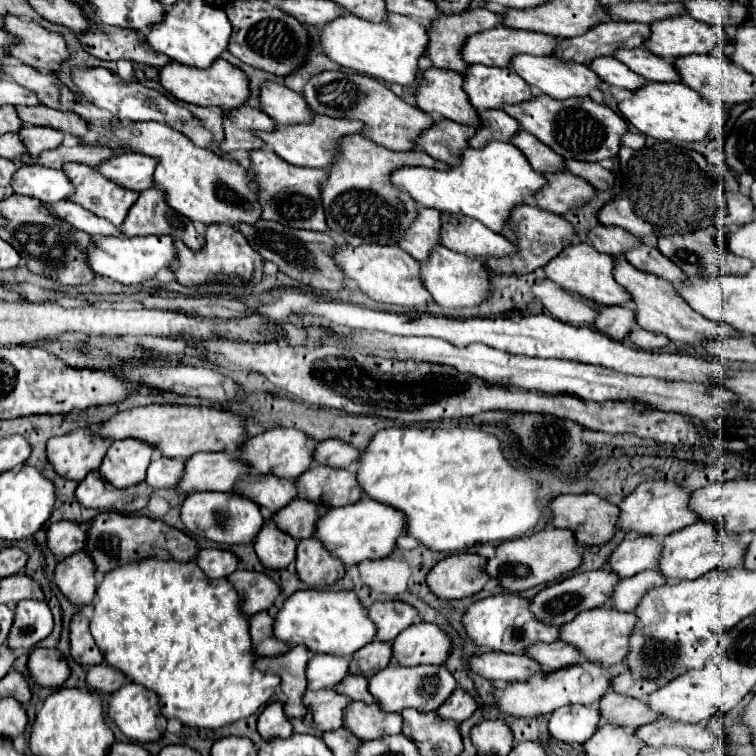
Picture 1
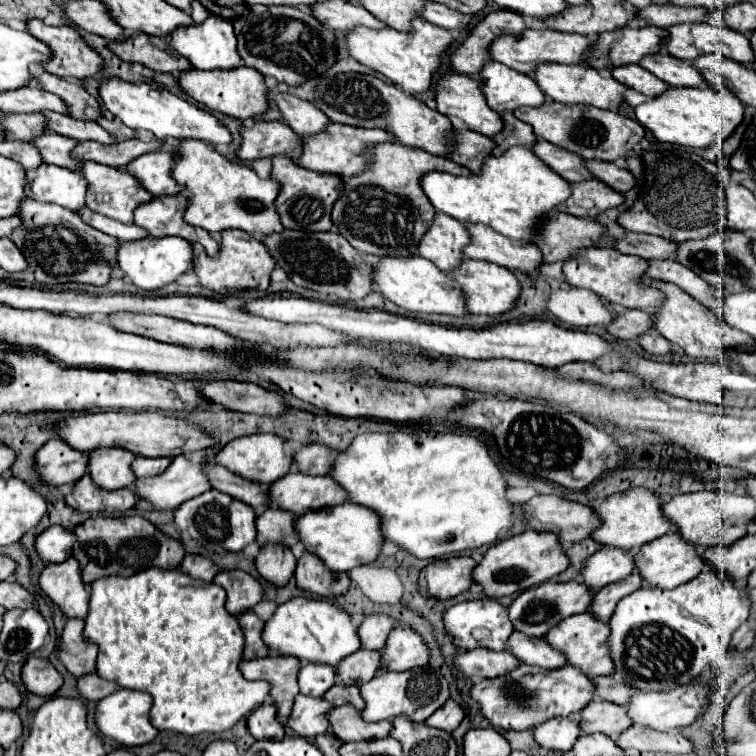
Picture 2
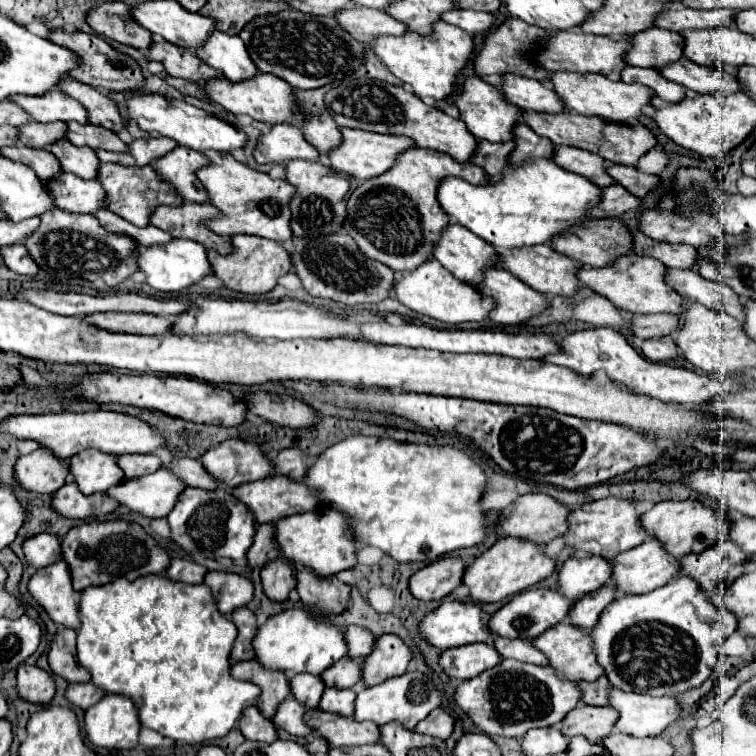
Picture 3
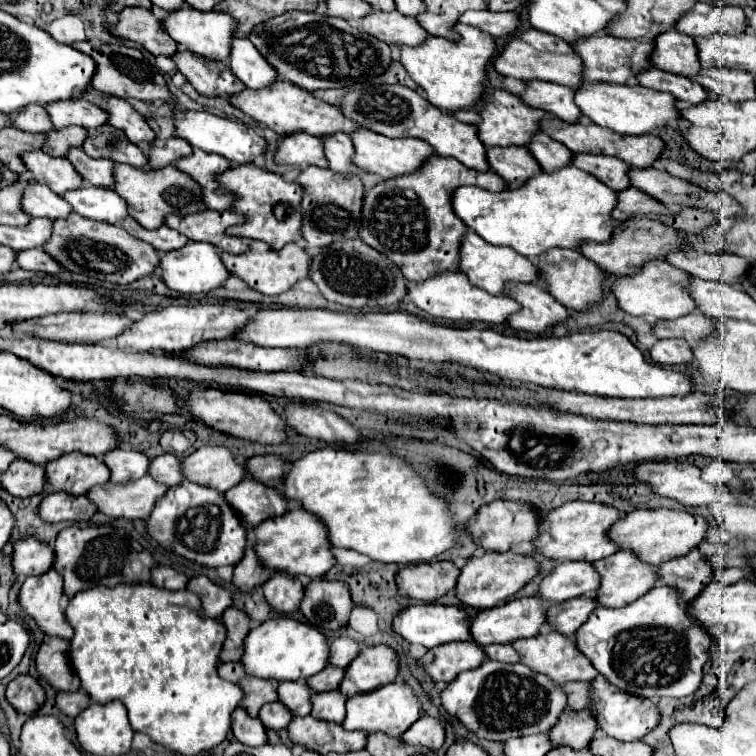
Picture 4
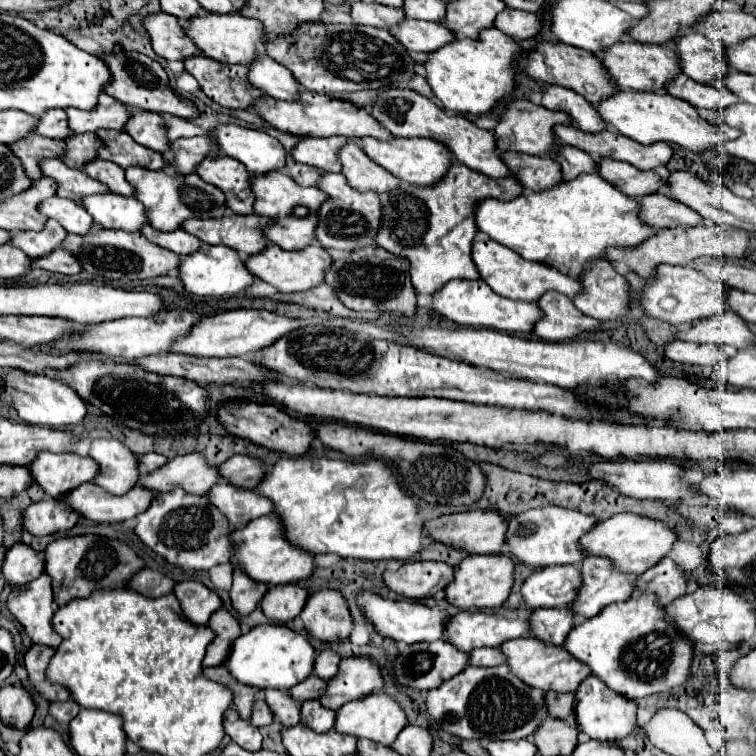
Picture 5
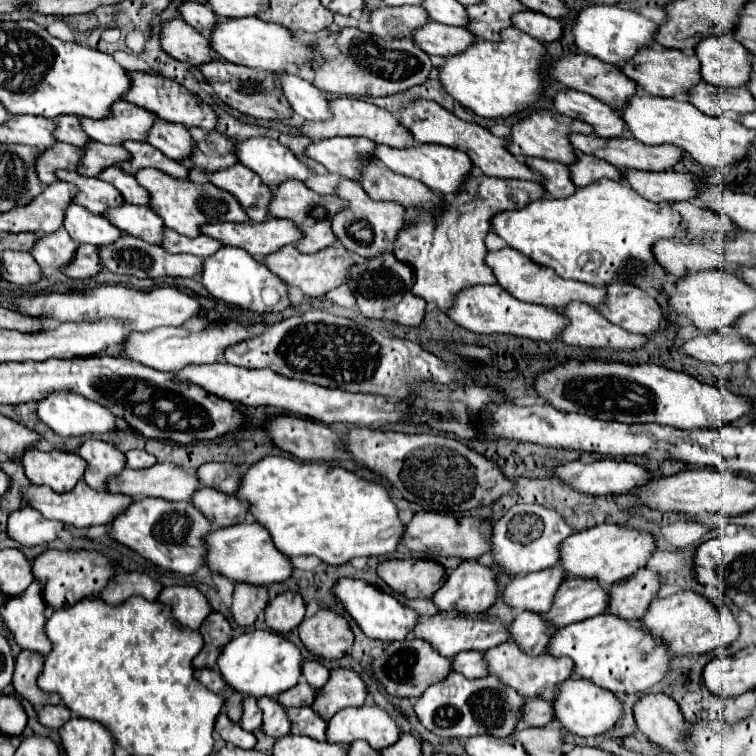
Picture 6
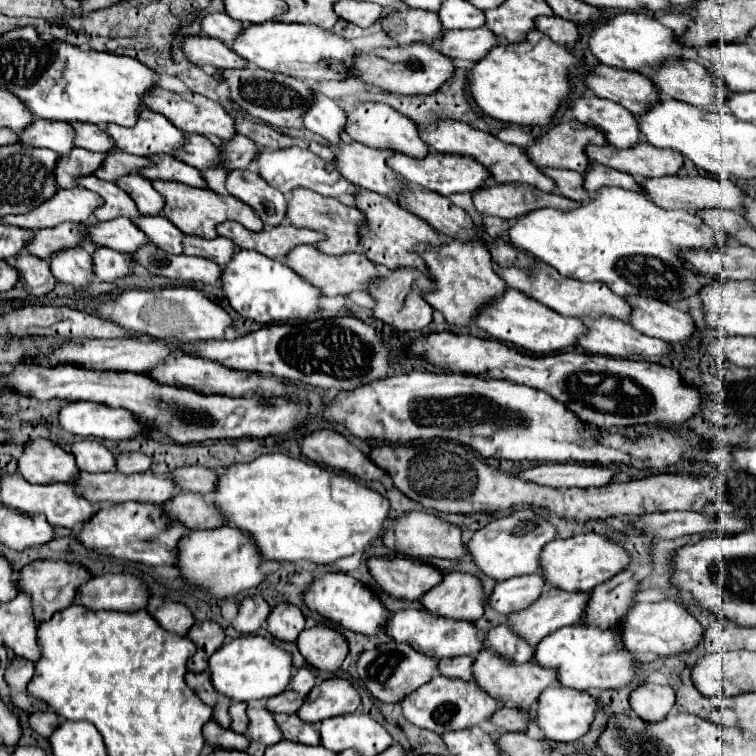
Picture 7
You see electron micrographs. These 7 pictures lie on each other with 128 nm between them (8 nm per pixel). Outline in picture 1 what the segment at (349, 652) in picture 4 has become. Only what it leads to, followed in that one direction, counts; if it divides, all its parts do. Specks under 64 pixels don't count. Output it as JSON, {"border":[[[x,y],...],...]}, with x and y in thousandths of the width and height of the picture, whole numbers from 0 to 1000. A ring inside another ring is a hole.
{"border":[[[532,794],[497,796],[489,802],[487,812],[500,831],[497,844],[508,849],[519,849],[532,833],[553,823],[553,807]]]}

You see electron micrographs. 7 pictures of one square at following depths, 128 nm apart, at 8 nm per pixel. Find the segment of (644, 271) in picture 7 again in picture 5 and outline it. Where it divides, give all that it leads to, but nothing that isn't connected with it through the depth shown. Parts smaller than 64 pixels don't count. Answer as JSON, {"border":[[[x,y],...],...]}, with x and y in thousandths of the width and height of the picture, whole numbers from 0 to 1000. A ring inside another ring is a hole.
{"border":[[[767,230],[759,238],[733,243],[717,254],[690,254],[680,265],[659,265],[659,262],[640,262],[627,272],[627,288],[635,307],[646,310],[651,317],[677,328],[693,344],[717,347],[725,352],[738,354],[741,360],[762,368],[772,347],[799,341],[799,331],[807,325],[841,325],[857,312],[865,310],[862,302],[852,299],[844,288],[844,270],[804,243],[794,230]]]}

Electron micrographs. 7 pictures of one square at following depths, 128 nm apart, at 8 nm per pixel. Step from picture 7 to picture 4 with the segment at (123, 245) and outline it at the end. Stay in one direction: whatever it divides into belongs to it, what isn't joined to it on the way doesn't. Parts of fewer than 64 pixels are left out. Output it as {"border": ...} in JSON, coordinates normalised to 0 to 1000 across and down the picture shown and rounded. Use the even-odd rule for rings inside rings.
{"border":[[[34,238],[34,249],[29,254],[29,280],[34,280],[37,286],[56,286],[56,288],[85,288],[95,280],[95,275],[90,275],[90,267],[82,265],[77,257],[71,257],[69,251],[63,251],[58,243],[45,241],[45,238]]]}

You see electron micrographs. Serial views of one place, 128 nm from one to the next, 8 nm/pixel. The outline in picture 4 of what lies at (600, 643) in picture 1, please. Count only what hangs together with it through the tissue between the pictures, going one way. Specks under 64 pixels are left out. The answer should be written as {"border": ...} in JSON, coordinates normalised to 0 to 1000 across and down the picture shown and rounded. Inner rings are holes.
{"border":[[[728,833],[728,836],[717,836],[706,844],[693,844],[693,847],[683,847],[680,849],[680,857],[688,860],[688,865],[693,868],[690,878],[701,878],[704,886],[709,889],[717,889],[722,894],[728,894],[735,905],[749,905],[754,899],[772,899],[772,902],[783,902],[783,897],[791,894],[788,884],[780,878],[780,873],[765,860],[762,854],[762,847],[754,844],[754,841],[746,841],[735,833]]]}

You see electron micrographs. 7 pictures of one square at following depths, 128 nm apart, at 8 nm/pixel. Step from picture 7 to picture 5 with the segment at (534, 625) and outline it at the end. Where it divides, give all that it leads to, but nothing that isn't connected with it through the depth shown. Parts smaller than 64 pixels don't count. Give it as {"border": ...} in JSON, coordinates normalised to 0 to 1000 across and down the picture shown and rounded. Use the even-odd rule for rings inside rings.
{"border":[[[780,735],[770,743],[770,780],[754,804],[762,804],[762,812],[783,817],[812,796],[825,796],[841,783],[844,762],[820,757],[810,741]]]}

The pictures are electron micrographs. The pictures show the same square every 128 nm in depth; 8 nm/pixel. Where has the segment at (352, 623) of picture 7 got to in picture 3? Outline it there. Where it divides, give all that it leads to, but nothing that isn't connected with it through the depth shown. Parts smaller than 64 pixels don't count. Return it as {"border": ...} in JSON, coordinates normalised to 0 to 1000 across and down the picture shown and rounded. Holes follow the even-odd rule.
{"border":[[[585,796],[561,817],[556,836],[571,854],[585,860],[627,849],[651,852],[653,847],[638,804],[627,796]]]}

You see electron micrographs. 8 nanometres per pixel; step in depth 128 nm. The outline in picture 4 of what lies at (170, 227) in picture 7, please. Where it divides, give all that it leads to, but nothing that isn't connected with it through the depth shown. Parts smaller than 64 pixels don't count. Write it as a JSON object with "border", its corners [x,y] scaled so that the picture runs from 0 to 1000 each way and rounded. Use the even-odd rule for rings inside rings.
{"border":[[[108,246],[103,251],[90,251],[82,262],[98,275],[101,283],[122,291],[135,291],[143,296],[156,296],[167,280],[167,267],[146,249]]]}

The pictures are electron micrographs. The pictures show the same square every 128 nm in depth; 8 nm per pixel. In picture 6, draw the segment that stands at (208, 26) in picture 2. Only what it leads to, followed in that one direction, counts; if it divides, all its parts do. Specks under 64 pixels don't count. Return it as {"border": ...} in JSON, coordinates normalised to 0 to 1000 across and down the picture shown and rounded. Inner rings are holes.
{"border":[[[368,95],[365,101],[368,114],[384,135],[386,146],[402,159],[431,159],[437,153],[434,130],[429,130],[426,122],[415,116],[407,106],[399,106],[397,101],[381,95]]]}

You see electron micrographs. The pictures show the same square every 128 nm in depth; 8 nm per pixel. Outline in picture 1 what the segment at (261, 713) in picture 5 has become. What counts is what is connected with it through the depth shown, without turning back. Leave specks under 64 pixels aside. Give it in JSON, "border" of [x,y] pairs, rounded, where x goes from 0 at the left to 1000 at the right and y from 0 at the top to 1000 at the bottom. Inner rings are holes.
{"border":[[[423,910],[423,913],[405,913],[402,931],[407,931],[407,939],[413,944],[413,960],[418,966],[434,968],[447,966],[455,960],[458,934],[466,926],[455,918],[447,918],[439,910]]]}

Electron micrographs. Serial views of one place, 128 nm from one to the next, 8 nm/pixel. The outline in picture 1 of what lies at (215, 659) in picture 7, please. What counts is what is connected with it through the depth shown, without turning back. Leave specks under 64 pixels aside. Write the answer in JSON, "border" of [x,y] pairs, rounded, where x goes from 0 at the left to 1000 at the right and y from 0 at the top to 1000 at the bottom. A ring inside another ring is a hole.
{"border":[[[407,778],[386,786],[376,796],[362,823],[362,839],[386,854],[402,852],[413,862],[466,868],[474,857],[495,847],[497,825],[487,817],[487,807],[479,802],[471,783]]]}

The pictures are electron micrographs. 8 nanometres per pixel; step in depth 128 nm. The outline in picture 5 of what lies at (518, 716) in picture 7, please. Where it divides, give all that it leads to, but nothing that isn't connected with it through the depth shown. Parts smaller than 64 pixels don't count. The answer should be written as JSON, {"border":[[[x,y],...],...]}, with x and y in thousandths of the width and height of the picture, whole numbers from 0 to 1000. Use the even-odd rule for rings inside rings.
{"border":[[[725,915],[725,942],[733,950],[746,950],[746,952],[759,952],[759,915],[738,918],[738,915]]]}

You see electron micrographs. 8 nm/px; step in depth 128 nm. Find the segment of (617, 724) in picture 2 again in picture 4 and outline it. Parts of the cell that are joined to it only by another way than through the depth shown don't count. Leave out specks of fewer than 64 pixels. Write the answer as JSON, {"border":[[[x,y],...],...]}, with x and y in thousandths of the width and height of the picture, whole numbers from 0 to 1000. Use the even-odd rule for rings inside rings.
{"border":[[[749,937],[738,958],[725,968],[733,987],[775,989],[791,966],[791,955],[780,939],[754,939]]]}

